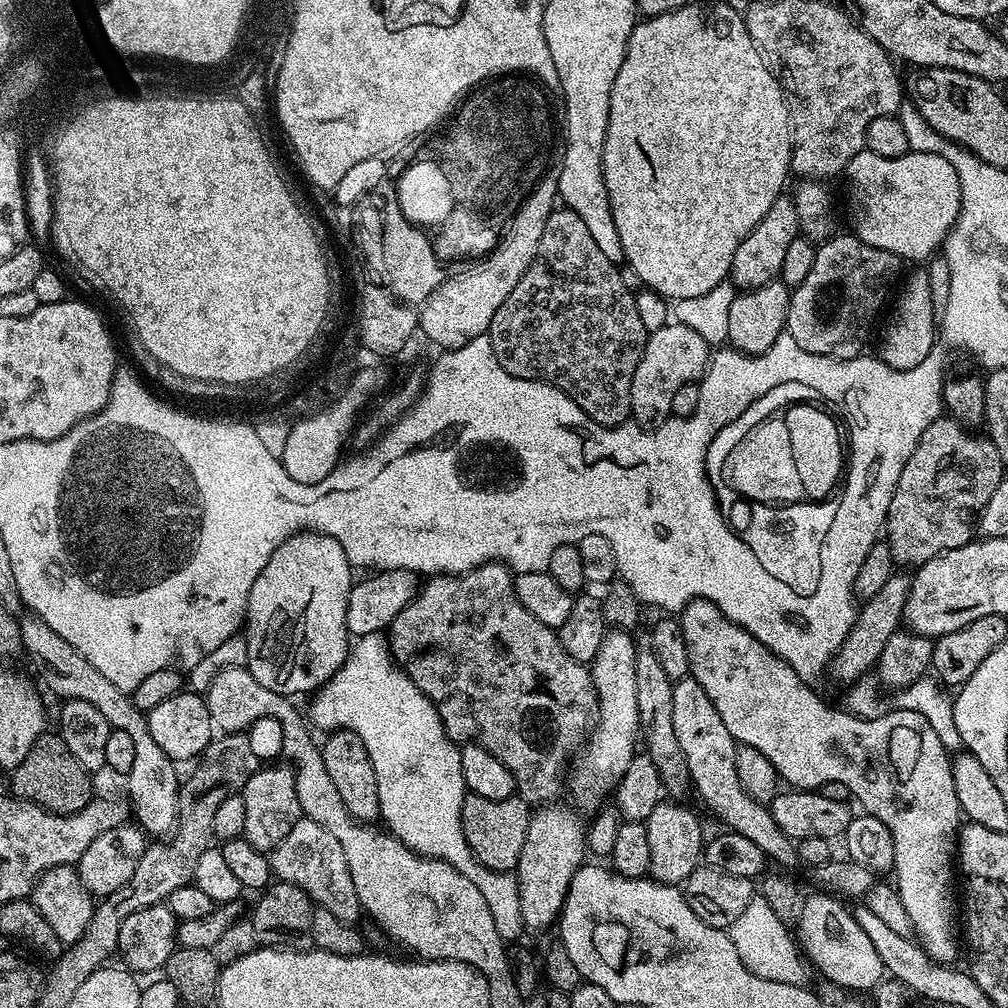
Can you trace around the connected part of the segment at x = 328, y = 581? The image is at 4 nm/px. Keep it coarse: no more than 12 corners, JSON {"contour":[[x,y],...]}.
{"contour":[[323,532],[270,554],[250,590],[246,667],[289,698],[350,647],[354,566]]}

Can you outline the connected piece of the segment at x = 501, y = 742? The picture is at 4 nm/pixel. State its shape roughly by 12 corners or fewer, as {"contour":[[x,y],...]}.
{"contour":[[493,562],[386,639],[448,737],[530,806],[596,726],[589,665]]}

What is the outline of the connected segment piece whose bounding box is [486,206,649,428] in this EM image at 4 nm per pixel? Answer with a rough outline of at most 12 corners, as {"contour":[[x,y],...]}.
{"contour":[[574,210],[487,335],[513,378],[631,417],[649,332]]}

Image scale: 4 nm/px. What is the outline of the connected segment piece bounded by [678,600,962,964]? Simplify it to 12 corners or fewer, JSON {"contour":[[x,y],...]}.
{"contour":[[714,602],[688,671],[793,789],[843,782],[894,838],[924,953],[952,964],[962,813],[934,726],[831,708]]}

